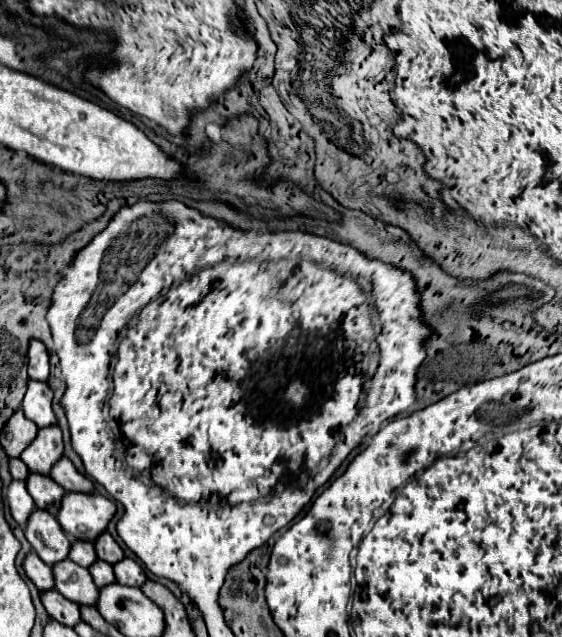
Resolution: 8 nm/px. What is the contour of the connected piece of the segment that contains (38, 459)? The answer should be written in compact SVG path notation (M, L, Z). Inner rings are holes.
M57 424L49 428L39 428L37 436L21 452L21 460L27 464L27 468L39 474L49 474L59 456L63 456L63 440L61 428Z

